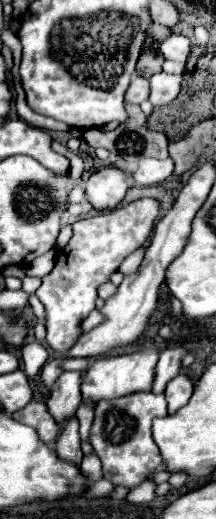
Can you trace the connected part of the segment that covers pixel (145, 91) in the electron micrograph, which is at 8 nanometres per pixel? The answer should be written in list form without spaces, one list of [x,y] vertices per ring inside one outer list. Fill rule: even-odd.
[[[134,76],[130,82],[130,88],[126,92],[126,102],[128,104],[142,104],[150,96],[150,84],[142,76]]]

